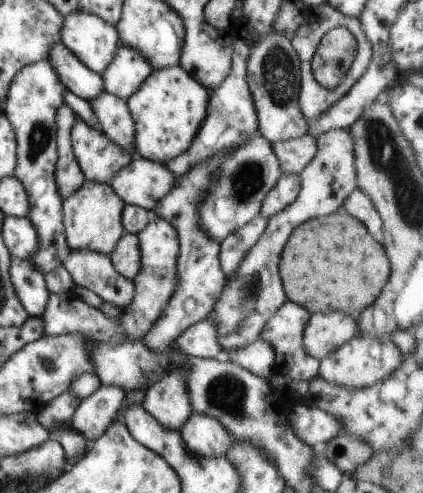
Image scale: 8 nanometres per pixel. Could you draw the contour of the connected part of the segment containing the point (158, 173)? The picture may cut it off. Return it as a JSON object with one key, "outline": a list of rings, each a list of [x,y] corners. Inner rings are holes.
{"outline":[[[136,155],[109,184],[125,204],[152,211],[158,200],[174,188],[174,182],[175,174],[167,166]]]}

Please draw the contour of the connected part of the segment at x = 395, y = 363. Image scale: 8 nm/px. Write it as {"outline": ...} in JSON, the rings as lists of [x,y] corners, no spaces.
{"outline":[[[359,334],[354,336],[350,342],[346,342],[330,352],[326,358],[322,358],[319,364],[320,378],[328,384],[348,388],[348,390],[360,390],[370,388],[376,382],[386,380],[390,374],[394,374],[402,364],[403,354],[391,340],[378,340],[374,336],[366,338]]]}

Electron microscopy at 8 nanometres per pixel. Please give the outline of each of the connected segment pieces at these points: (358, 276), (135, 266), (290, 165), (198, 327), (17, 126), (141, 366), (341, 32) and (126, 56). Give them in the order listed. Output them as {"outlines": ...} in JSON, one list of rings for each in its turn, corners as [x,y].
{"outlines":[[[[344,208],[303,222],[290,234],[278,266],[287,300],[310,312],[338,311],[358,321],[361,312],[378,298],[390,278],[391,264],[382,248],[368,234],[366,226]]],[[[125,232],[111,254],[111,261],[118,274],[128,280],[140,272],[141,252],[137,234]]],[[[307,133],[304,136],[271,142],[274,154],[278,158],[282,172],[286,174],[299,174],[312,162],[318,152],[318,138]]],[[[206,318],[198,324],[194,324],[190,330],[186,330],[176,342],[174,348],[182,350],[187,357],[200,357],[204,359],[215,358],[214,354],[220,354],[222,346],[216,340],[218,328],[212,318]]],[[[44,58],[22,67],[12,79],[7,92],[7,101],[3,114],[14,127],[16,134],[16,177],[26,189],[30,203],[28,218],[38,232],[40,248],[30,256],[28,262],[36,266],[42,274],[56,270],[64,264],[70,248],[66,242],[63,223],[62,197],[56,184],[57,134],[56,110],[64,104],[64,92],[67,86],[62,84],[56,68],[50,60]]],[[[65,293],[62,294],[49,294],[49,302],[47,304],[46,310],[44,311],[44,314],[41,316],[42,320],[44,320],[44,335],[45,336],[58,336],[58,334],[68,334],[72,332],[76,332],[78,334],[82,334],[82,336],[86,336],[88,338],[88,344],[90,344],[90,358],[94,358],[94,370],[96,370],[96,374],[98,375],[98,378],[100,378],[101,384],[116,384],[118,388],[122,388],[124,390],[125,394],[130,394],[130,392],[134,392],[134,390],[140,390],[140,388],[144,388],[144,384],[146,384],[146,388],[144,390],[149,391],[152,386],[154,386],[155,382],[158,382],[158,378],[164,374],[164,372],[168,372],[170,370],[170,362],[172,362],[172,356],[154,356],[140,340],[134,340],[134,338],[128,338],[124,332],[120,331],[120,322],[118,322],[118,319],[114,320],[113,318],[108,318],[102,312],[101,310],[98,310],[97,308],[90,306],[86,304],[80,297],[78,298],[71,298]]],[[[338,26],[328,30],[312,56],[312,72],[318,84],[326,90],[340,86],[356,53],[357,40],[350,29]]],[[[120,41],[114,60],[106,66],[101,77],[106,92],[126,101],[142,86],[152,71],[150,62],[146,62],[142,54],[130,46],[124,46],[124,42]]]]}

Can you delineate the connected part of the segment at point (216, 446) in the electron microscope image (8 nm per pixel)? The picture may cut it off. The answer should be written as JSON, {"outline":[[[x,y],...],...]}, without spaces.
{"outline":[[[192,412],[181,433],[182,440],[186,443],[186,450],[198,458],[226,456],[234,441],[234,438],[230,438],[228,430],[220,424],[220,420],[196,412]]]}

